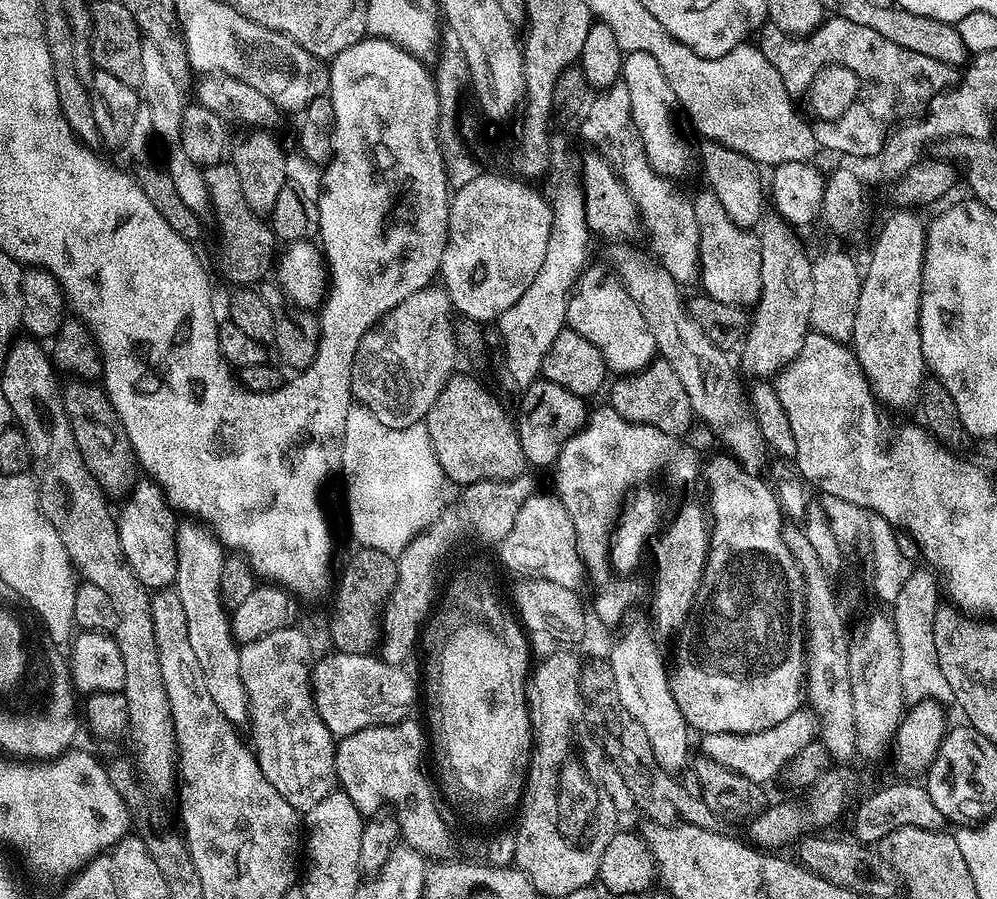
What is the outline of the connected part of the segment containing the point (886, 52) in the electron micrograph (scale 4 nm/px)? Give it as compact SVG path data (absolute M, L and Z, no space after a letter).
M829 15L823 24L818 25L807 36L787 36L771 22L759 29L759 36L760 53L766 58L766 62L770 62L770 66L774 66L774 70L778 70L778 74L782 74L782 82L793 102L811 117L812 133L817 145L821 149L841 152L844 156L875 157L883 149L886 133L893 122L912 114L907 112L914 111L916 107L919 109L922 102L945 91L954 80L953 65L926 58L926 54L914 54L914 50L906 50L894 42L886 42L886 38L882 38L882 34L875 30L870 30L870 26L857 26L855 22L846 22L846 18L834 15Z

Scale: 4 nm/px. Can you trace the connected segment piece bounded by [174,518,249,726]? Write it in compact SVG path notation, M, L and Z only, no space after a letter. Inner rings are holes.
M188 518L188 521L176 525L176 553L178 554L178 574L174 590L178 598L182 598L182 610L186 610L186 634L190 634L190 646L198 657L198 666L202 666L202 674L206 678L206 690L210 690L210 698L214 698L214 704L218 710L230 721L233 726L247 725L248 719L248 695L246 686L242 684L240 673L241 645L236 643L232 633L232 617L229 609L220 597L220 579L222 568L226 559L226 549L220 543L216 533L203 523Z

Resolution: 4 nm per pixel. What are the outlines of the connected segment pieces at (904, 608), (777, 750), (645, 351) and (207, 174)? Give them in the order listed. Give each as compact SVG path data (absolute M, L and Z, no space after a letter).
M921 569L912 572L890 606L890 615L898 634L902 690L905 701L910 704L929 699L948 702L952 700L952 691L943 677L934 643L934 614L940 607L938 580L929 569Z
M801 710L790 714L778 726L770 726L770 730L762 730L754 734L730 734L729 732L703 733L699 751L709 756L720 766L724 766L734 774L740 774L744 778L752 779L760 785L767 785L767 780L772 780L781 775L784 767L802 750L802 746L813 743L818 736L818 721L815 712Z
M585 267L580 273L572 295L568 298L567 327L582 334L586 342L594 342L594 346L598 346L602 354L605 365L611 371L613 368L613 373L641 372L657 355L654 334L650 334L646 318L642 318L642 310L638 310L634 298L626 294L615 271L607 267L606 269L592 267Z
M232 163L209 164L203 174L208 187L210 216L216 219L216 228L220 231L220 260L225 274L236 286L252 286L263 281L267 277L264 275L273 271L278 256L278 241L271 223L261 213L250 210L246 194L242 194L238 183L238 170L234 170Z

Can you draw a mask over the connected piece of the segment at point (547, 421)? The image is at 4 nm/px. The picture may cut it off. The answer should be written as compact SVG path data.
M537 378L523 389L520 396L520 413L515 413L516 433L522 442L522 454L529 465L544 468L555 465L562 446L579 428L584 426L590 411L585 397L574 394L562 386Z

